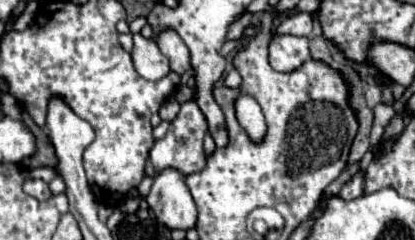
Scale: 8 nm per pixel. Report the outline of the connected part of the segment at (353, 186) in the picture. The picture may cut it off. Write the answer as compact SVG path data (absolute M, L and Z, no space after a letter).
M357 172L349 182L345 182L345 186L339 192L339 198L353 200L359 198L361 194L363 194L363 172Z

